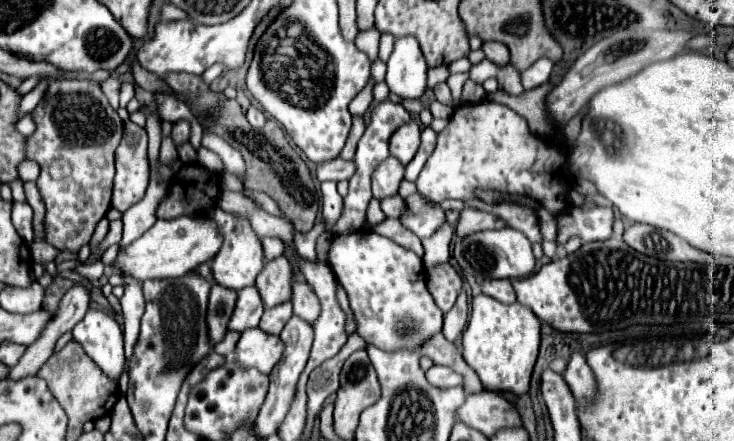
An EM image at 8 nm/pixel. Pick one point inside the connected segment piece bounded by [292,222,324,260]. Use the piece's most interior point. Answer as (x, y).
(305, 243)

